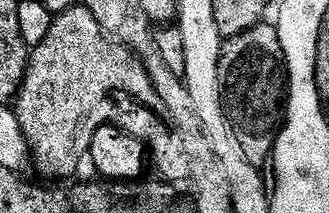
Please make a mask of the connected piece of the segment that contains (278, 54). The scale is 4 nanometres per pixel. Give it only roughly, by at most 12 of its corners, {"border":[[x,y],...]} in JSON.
{"border":[[274,23],[224,40],[223,112],[254,168],[285,123],[287,59]]}

